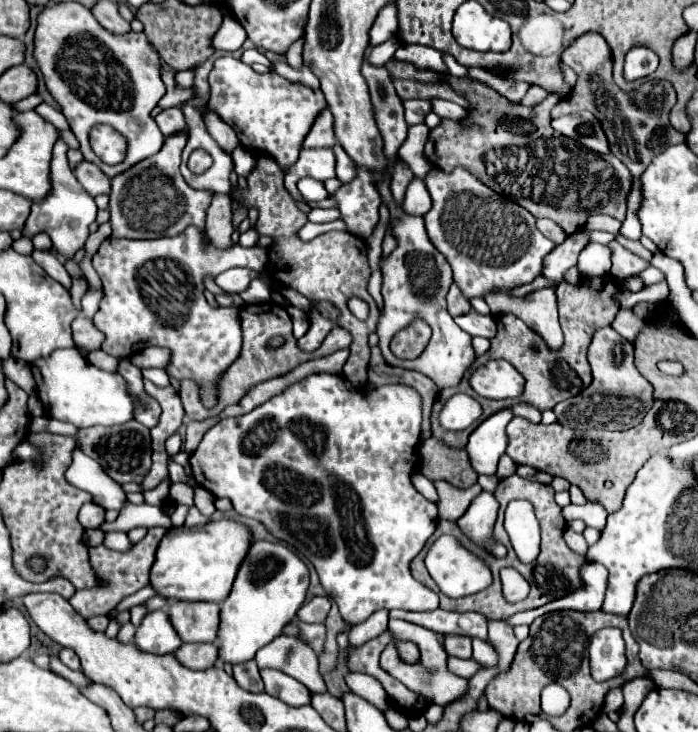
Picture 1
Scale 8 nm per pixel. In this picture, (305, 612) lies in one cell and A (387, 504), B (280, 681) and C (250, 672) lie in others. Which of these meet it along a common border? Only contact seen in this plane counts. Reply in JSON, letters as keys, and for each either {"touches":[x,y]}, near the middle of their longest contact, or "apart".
{"A":{"touches":[328,597]},"B":"apart","C":"apart"}

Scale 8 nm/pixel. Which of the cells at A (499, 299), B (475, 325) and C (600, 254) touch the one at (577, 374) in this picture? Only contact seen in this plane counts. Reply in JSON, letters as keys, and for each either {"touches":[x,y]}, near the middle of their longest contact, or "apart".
{"A":{"touches":[536,332]},"B":{"touches":[495,330]},"C":{"touches":[596,276]}}

